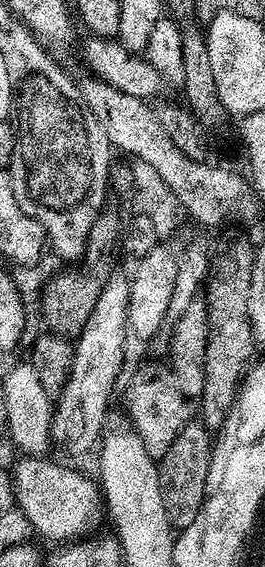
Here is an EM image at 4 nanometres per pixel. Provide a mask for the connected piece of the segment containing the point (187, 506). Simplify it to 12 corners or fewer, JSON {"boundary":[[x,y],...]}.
{"boundary":[[189,422],[158,460],[173,529],[204,501],[213,435]]}

